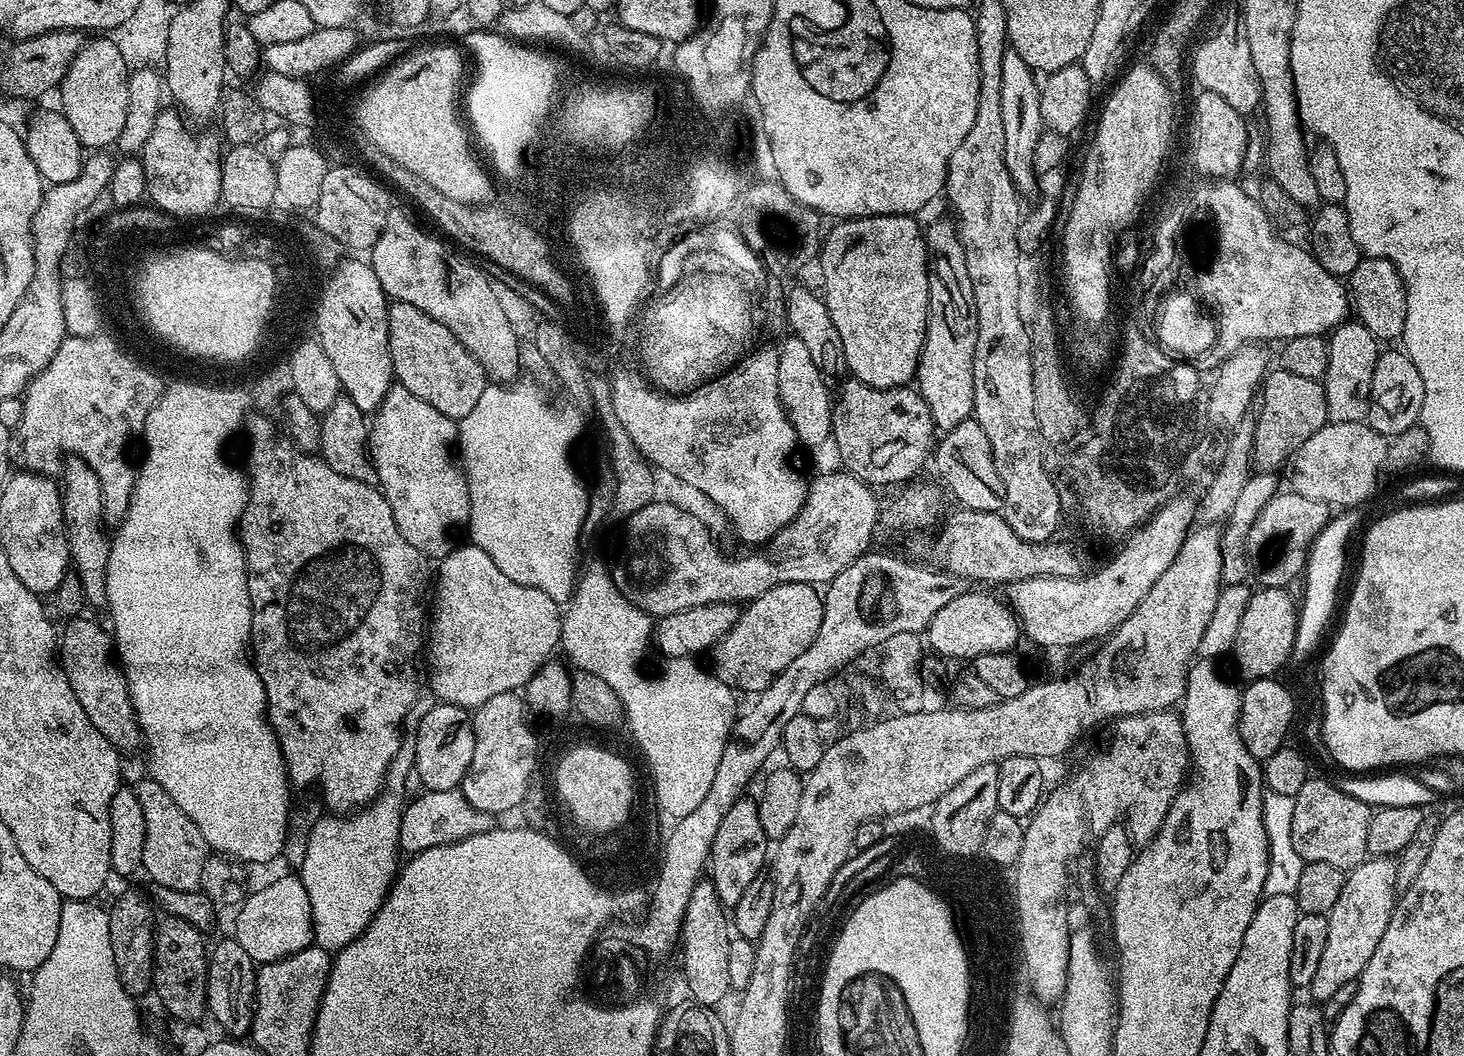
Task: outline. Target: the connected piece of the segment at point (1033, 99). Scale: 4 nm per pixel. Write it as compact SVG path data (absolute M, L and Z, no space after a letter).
M1011 50L1002 58L1002 130L1005 131L1003 161L1006 163L1007 173L1010 174L1017 192L1027 196L1036 188L1038 173L1033 169L1034 149L1045 127L1040 109L1037 73L1026 62L1022 62L1017 52Z

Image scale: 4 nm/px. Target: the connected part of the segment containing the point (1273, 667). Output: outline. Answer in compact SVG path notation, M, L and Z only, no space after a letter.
M1257 587L1250 602L1246 602L1246 611L1242 613L1242 622L1238 622L1238 638L1234 638L1231 659L1236 659L1236 668L1240 671L1241 681L1266 680L1277 675L1283 664L1287 665L1294 646L1297 621L1298 600L1285 588Z

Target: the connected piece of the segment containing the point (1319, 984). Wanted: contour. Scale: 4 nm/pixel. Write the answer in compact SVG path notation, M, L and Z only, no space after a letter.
M1372 856L1345 875L1342 894L1338 894L1338 902L1326 913L1326 946L1310 985L1313 1001L1325 1002L1338 990L1355 985L1360 979L1366 962L1370 962L1374 950L1378 950L1378 942L1382 942L1382 934L1386 934L1397 899L1395 859Z

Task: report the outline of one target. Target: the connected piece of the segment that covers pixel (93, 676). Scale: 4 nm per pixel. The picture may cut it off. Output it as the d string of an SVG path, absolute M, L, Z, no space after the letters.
M72 618L58 636L58 663L64 676L74 690L74 698L82 702L86 718L102 730L102 734L121 753L132 752L141 747L140 726L136 722L136 711L130 698L124 669L114 659L114 641L107 627L99 628L92 620Z

